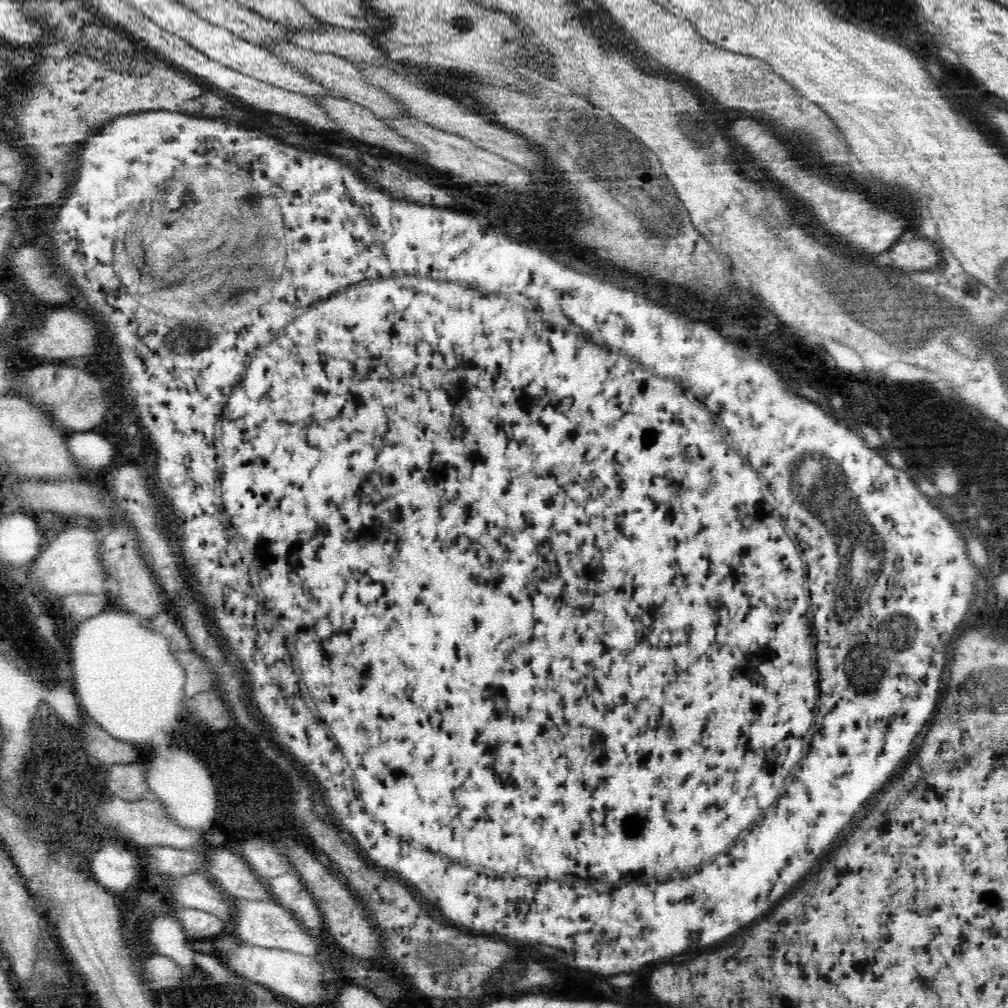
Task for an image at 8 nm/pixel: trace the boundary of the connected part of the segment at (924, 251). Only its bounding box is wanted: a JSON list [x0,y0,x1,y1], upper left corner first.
[890,236,940,273]

